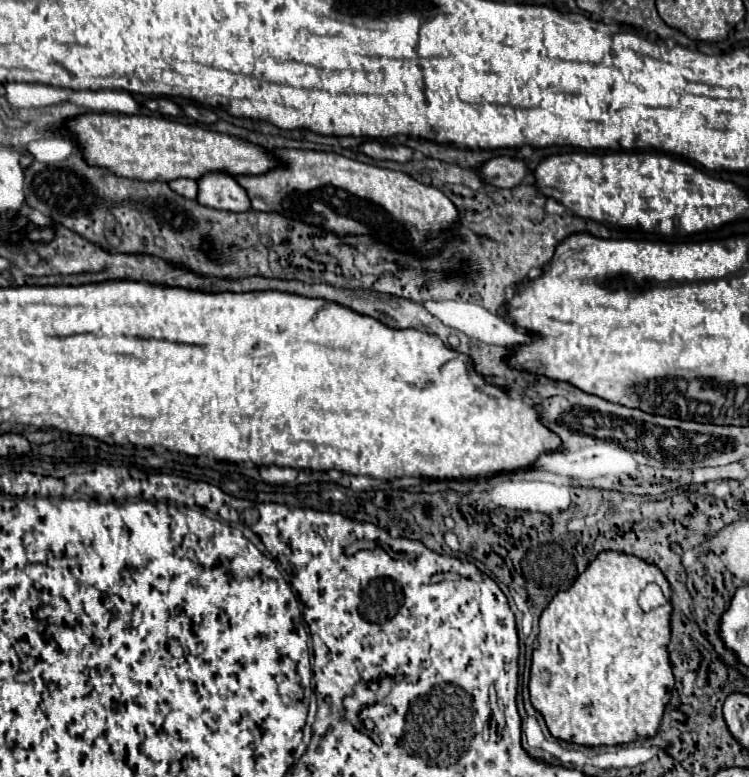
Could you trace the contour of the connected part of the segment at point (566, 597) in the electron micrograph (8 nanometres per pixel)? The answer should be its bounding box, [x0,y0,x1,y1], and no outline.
[529,552,675,746]

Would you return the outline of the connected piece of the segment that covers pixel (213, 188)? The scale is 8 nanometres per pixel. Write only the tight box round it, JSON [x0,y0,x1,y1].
[197,174,251,212]

